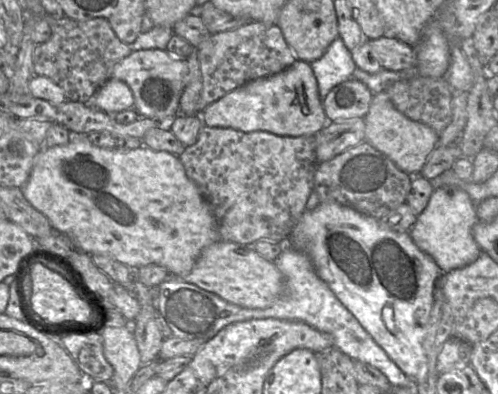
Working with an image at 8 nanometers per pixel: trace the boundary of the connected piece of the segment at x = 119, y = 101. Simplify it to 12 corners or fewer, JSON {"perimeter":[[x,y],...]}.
{"perimeter":[[109,79],[92,105],[107,114],[133,109],[126,83]]}

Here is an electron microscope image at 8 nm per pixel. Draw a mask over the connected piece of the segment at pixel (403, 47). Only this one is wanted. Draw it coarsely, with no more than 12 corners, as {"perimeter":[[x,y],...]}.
{"perimeter":[[381,37],[369,44],[380,65],[401,71],[417,63],[415,48]]}

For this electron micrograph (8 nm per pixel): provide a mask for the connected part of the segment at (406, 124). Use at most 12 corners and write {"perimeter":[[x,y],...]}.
{"perimeter":[[375,94],[365,141],[419,176],[438,135]]}

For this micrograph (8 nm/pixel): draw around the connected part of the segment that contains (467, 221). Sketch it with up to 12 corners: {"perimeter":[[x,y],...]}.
{"perimeter":[[434,188],[409,233],[442,273],[481,254],[475,203]]}

